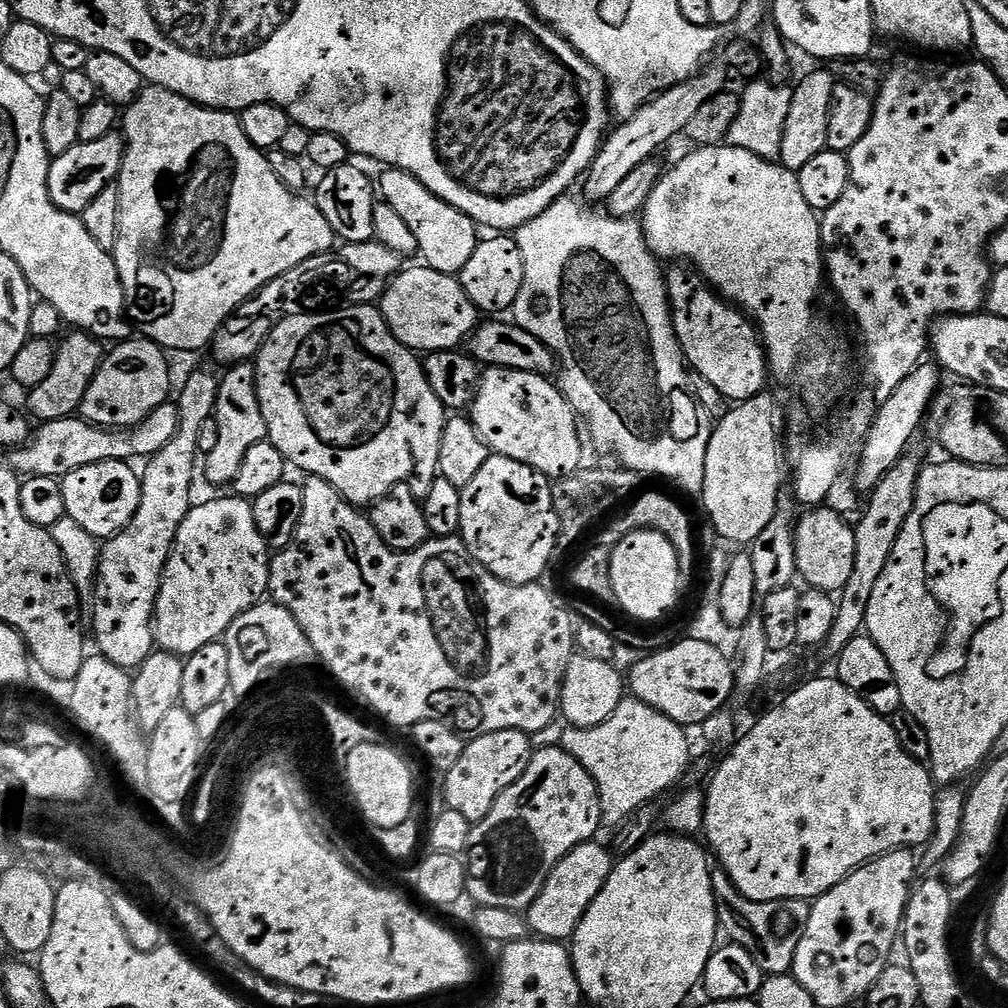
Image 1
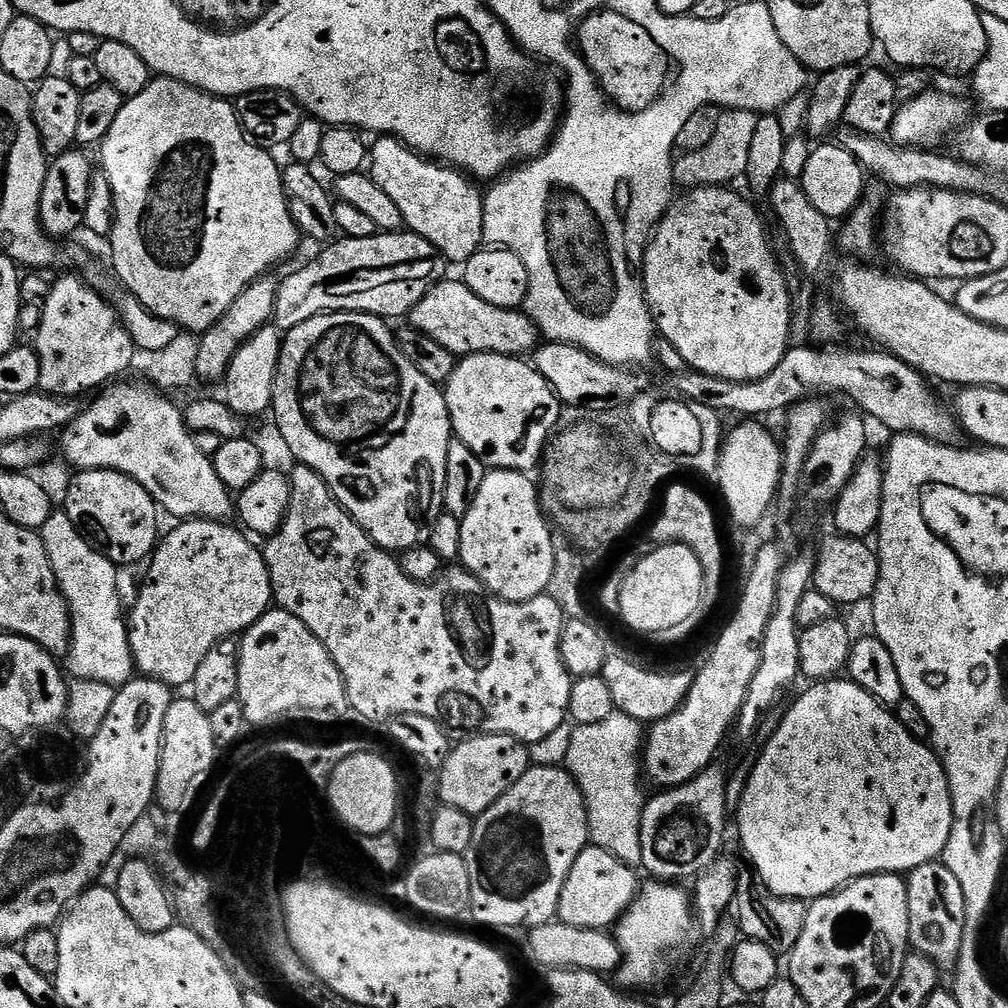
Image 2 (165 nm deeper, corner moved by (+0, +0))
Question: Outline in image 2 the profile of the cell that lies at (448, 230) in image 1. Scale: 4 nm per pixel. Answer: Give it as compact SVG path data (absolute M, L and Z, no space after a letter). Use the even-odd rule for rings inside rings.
M380 136L377 139L377 144L374 143L370 148L370 168L372 164L372 169L370 169L370 175L372 180L378 185L382 186L382 190L386 190L386 195L398 205L398 210L402 210L402 218L406 225L407 231L417 232L422 238L426 238L426 242L430 242L436 247L441 256L444 257L445 261L451 262L452 260L456 263L456 266L463 265L464 261L469 260L473 254L481 251L482 245L485 243L484 239L484 197L482 195L481 189L476 189L477 185L473 183L471 179L465 173L451 167L445 166L440 162L433 162L427 156L421 156L419 152L412 151L411 148L407 148L406 145L400 140L396 140L393 136Z

